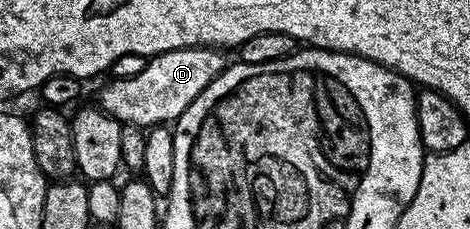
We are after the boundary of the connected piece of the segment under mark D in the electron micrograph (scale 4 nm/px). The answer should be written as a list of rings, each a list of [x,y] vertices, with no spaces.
[[[189,46],[183,50],[169,50],[163,54],[153,55],[147,61],[146,67],[140,72],[136,72],[136,76],[128,76],[127,78],[111,77],[109,79],[110,83],[98,94],[97,105],[105,114],[127,126],[153,128],[173,124],[188,108],[188,104],[192,104],[192,100],[196,100],[196,96],[200,96],[200,92],[204,92],[204,88],[208,88],[208,84],[212,84],[212,80],[216,76],[220,76],[222,71],[226,69],[228,59],[222,54],[225,53],[218,48]]]

